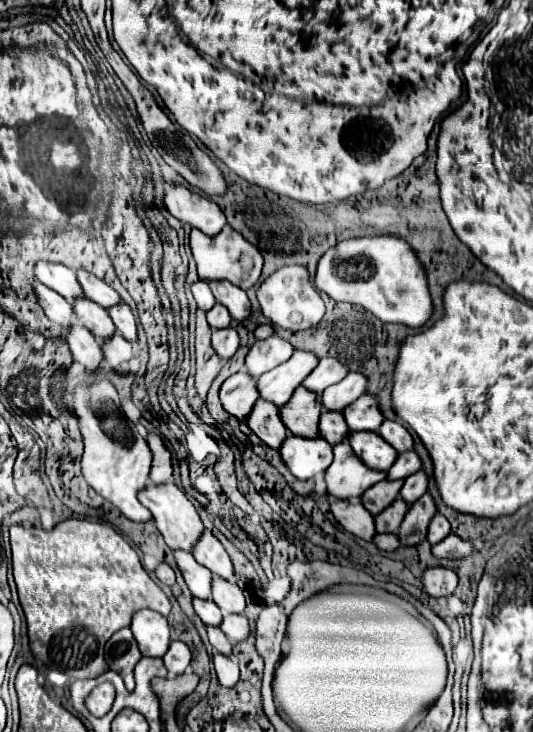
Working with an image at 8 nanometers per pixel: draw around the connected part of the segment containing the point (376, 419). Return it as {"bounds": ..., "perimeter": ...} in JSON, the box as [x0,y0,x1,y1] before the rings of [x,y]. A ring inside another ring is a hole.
{"bounds":[343,394,385,430],"perimeter":[[[363,394],[361,398],[357,398],[343,410],[343,414],[351,430],[377,430],[385,420],[377,400],[371,394]]]}

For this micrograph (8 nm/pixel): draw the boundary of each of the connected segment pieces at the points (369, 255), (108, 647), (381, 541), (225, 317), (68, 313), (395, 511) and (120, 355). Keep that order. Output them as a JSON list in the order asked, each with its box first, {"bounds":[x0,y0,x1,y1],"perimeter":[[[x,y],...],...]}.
[{"bounds":[315,236,433,328],"perimeter":[[[399,236],[349,238],[329,248],[317,264],[315,286],[337,302],[359,304],[381,322],[421,328],[433,314],[427,272],[413,248]]]},{"bounds":[105,628,141,690],"perimeter":[[[123,628],[123,630],[115,632],[109,638],[109,642],[105,644],[105,660],[107,660],[111,670],[121,674],[127,690],[135,688],[133,668],[139,662],[139,658],[141,658],[141,652],[139,652],[137,642],[135,642],[129,628]]]},{"bounds":[373,534,399,552],"perimeter":[[[377,534],[377,536],[373,538],[373,542],[375,542],[375,546],[377,546],[379,550],[385,550],[385,552],[393,552],[393,550],[399,548],[399,538],[397,538],[397,534]]]},{"bounds":[207,304,231,330],"perimeter":[[[215,304],[209,312],[207,312],[207,322],[211,328],[219,330],[219,328],[225,328],[231,324],[231,314],[229,310],[225,310],[225,306],[221,304]]]},{"bounds":[33,280,73,330],"perimeter":[[[37,280],[33,282],[33,288],[35,288],[35,296],[37,296],[41,308],[45,310],[47,318],[53,320],[55,324],[59,324],[63,330],[69,328],[69,324],[73,322],[73,308],[71,308],[71,304],[61,294],[57,294],[55,290],[49,290],[47,286],[43,286]]]},{"bounds":[375,496,409,532],"perimeter":[[[401,496],[395,498],[395,502],[389,508],[385,508],[381,514],[375,516],[377,532],[397,532],[407,510],[409,510],[409,504]]]},{"bounds":[103,336,131,374],"perimeter":[[[113,336],[111,340],[107,340],[103,344],[103,356],[105,356],[105,364],[119,372],[119,374],[129,374],[129,360],[131,360],[131,344],[121,338],[121,336]]]}]

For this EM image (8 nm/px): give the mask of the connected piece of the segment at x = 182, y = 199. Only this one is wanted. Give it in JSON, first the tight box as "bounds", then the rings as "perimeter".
{"bounds":[165,186,225,236],"perimeter":[[[169,186],[165,206],[181,222],[189,222],[193,228],[199,228],[209,236],[219,234],[225,226],[225,214],[221,208],[209,198],[201,198],[199,194],[187,190],[185,186]]]}

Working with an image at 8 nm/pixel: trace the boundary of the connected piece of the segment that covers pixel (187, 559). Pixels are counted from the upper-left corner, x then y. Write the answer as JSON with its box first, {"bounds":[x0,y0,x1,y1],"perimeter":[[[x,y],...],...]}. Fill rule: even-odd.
{"bounds":[173,550,213,600],"perimeter":[[[181,550],[173,552],[173,554],[175,554],[177,566],[181,568],[183,578],[187,582],[191,594],[195,598],[209,600],[211,598],[211,580],[213,580],[213,574],[209,570],[205,570],[205,566],[197,564],[193,554],[187,554],[187,552],[181,552]]]}

